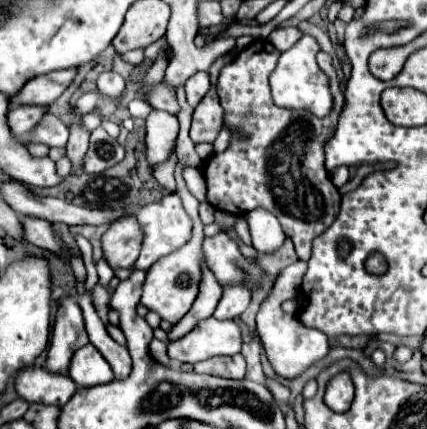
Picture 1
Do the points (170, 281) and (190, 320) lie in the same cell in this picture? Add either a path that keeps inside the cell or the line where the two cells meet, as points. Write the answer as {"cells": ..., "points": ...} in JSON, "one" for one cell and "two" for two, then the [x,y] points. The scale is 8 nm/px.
{"cells":"two","points":[[173,326],[190,311],[198,296],[204,263]]}

